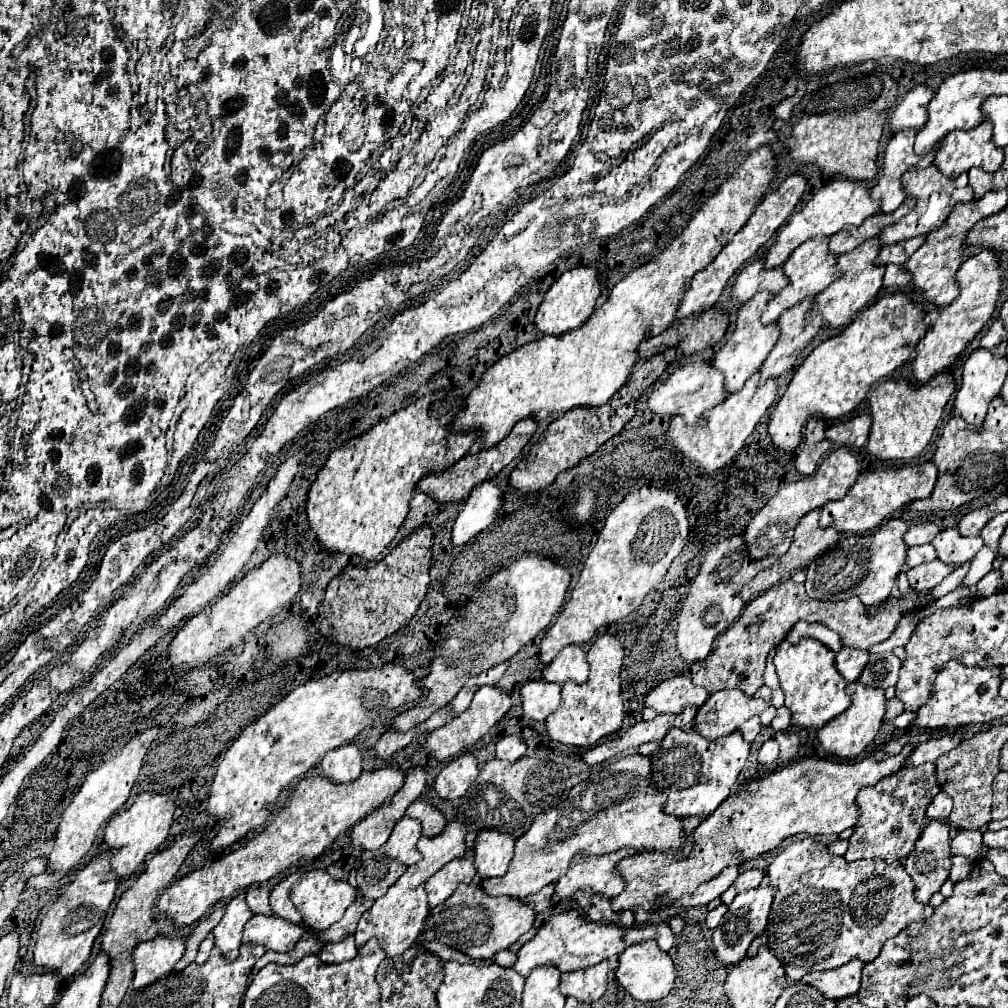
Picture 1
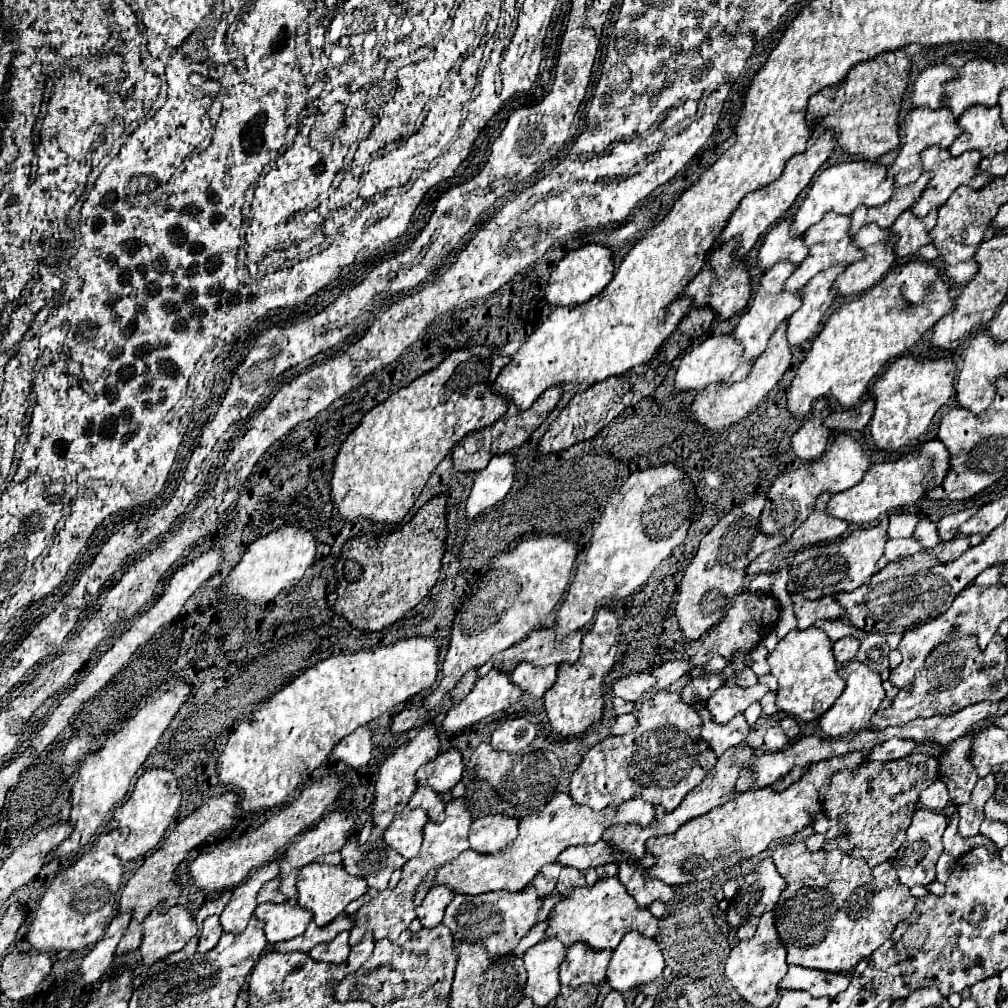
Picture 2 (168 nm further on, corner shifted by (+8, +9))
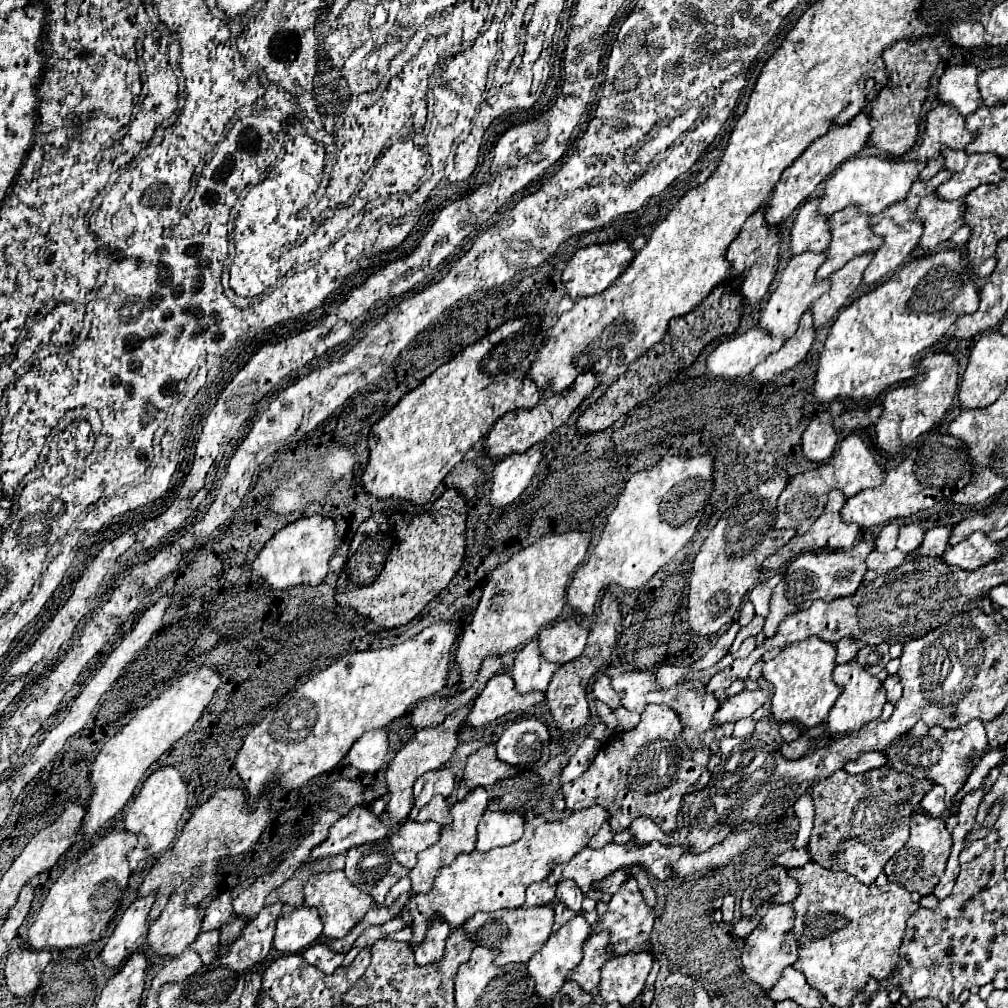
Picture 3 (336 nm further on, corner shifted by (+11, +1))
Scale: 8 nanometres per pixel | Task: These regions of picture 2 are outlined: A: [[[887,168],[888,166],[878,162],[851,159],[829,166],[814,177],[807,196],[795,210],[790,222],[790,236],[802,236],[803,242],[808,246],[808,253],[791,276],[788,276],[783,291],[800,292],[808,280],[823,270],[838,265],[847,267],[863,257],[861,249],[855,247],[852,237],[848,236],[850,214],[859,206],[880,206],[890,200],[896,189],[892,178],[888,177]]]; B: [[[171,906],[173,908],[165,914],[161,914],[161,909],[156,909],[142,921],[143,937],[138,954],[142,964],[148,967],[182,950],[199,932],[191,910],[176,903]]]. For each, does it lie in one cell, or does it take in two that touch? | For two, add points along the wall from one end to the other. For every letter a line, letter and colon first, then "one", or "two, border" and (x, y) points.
A: two, border (849, 215), (828, 211), (802, 235)
B: one

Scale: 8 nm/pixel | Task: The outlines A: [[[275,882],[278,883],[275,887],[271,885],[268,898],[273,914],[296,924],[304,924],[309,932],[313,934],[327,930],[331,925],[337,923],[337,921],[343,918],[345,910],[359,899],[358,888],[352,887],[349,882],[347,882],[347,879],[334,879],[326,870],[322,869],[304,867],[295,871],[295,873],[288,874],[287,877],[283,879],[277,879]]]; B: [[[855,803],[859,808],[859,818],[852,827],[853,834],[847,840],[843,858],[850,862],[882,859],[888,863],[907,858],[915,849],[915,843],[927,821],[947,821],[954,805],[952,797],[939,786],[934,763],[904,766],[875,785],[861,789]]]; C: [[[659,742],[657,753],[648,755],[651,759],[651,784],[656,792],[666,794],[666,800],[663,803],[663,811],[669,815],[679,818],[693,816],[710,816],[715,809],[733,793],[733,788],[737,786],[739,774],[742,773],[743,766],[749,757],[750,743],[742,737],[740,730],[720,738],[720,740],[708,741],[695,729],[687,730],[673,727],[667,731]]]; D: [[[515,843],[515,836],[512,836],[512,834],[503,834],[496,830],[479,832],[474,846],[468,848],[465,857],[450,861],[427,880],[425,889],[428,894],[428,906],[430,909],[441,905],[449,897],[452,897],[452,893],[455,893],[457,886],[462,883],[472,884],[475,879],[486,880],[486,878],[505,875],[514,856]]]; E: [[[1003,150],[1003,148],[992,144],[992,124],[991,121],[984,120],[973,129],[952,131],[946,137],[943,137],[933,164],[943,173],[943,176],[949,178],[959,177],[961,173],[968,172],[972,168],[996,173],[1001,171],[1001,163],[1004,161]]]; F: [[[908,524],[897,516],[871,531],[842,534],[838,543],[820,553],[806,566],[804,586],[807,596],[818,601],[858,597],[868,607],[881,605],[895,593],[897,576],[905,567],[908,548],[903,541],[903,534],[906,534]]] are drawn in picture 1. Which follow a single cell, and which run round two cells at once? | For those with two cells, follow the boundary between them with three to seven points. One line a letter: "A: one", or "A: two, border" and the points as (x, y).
A: two, border (309, 869), (292, 885), (289, 893), (289, 898), (300, 915), (302, 923)
B: two, border (941, 791), (926, 806), (925, 817), (927, 820)
C: one
D: two, border (473, 847), (473, 865), (477, 878)
E: one
F: one

